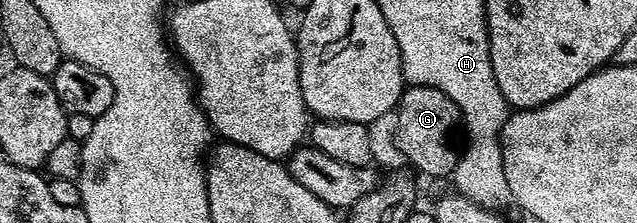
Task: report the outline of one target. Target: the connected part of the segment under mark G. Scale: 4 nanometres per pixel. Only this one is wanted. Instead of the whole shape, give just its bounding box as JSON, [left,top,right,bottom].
[396,86,461,179]

